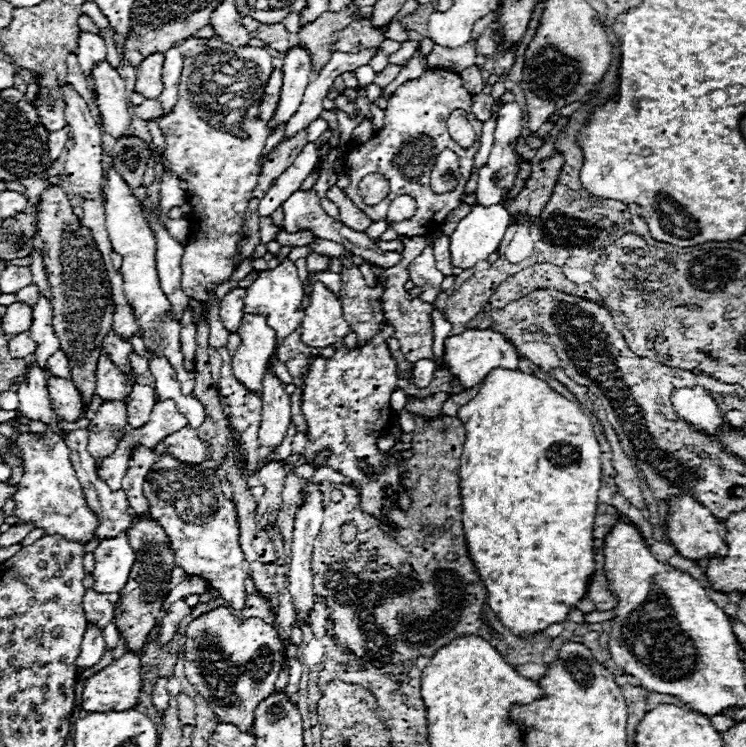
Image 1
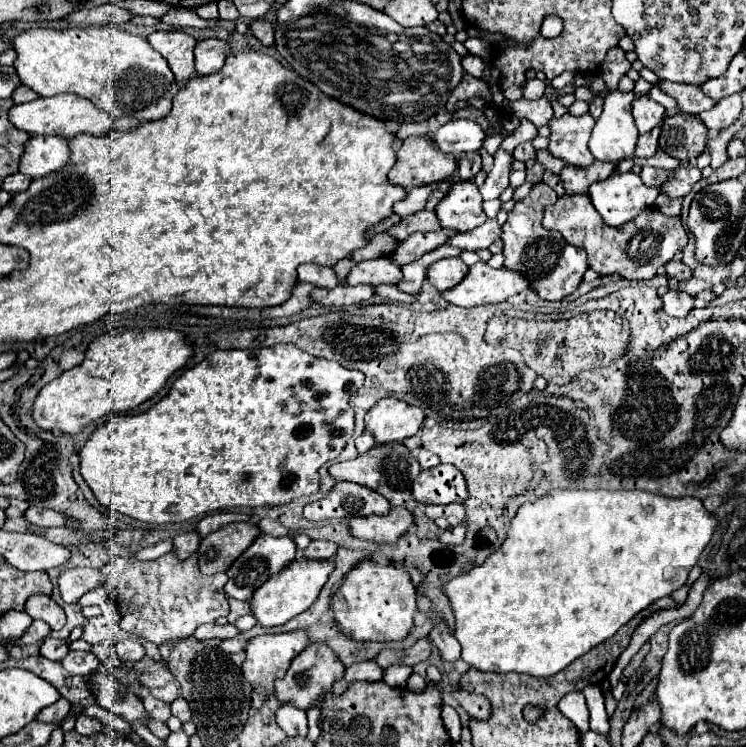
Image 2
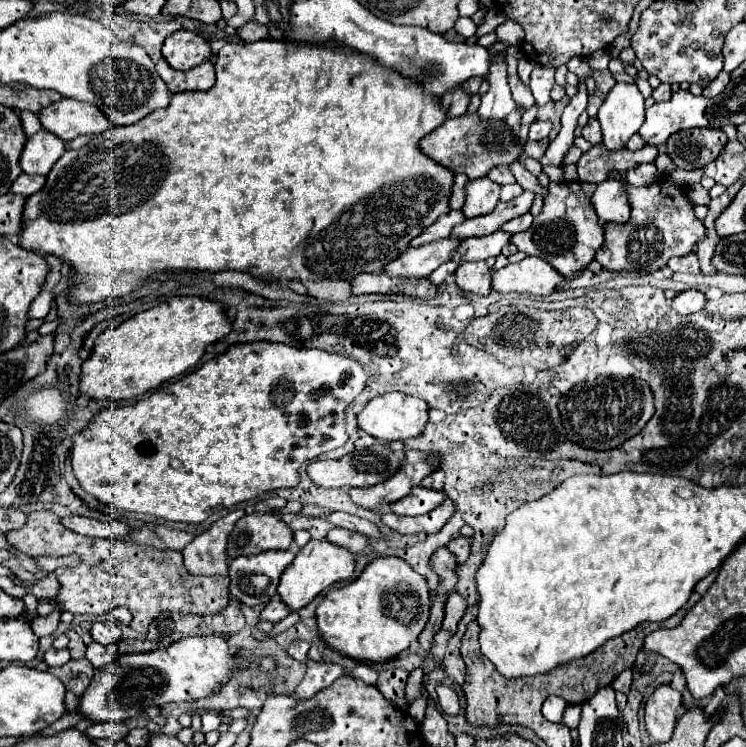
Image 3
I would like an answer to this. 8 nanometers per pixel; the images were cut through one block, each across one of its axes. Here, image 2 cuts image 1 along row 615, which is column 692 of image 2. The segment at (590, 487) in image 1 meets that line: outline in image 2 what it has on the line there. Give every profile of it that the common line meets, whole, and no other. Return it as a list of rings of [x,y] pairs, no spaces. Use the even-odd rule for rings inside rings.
[[[550,490],[546,496],[538,498],[536,502],[522,504],[516,516],[512,518],[510,530],[502,546],[494,554],[490,554],[484,564],[472,568],[470,572],[462,576],[456,576],[454,580],[450,580],[444,586],[444,592],[450,598],[450,604],[456,616],[454,636],[462,644],[462,660],[478,670],[518,672],[518,674],[526,674],[534,678],[554,676],[556,672],[566,668],[570,662],[590,652],[594,646],[612,638],[640,610],[648,608],[650,604],[654,604],[660,598],[672,596],[674,590],[682,588],[688,580],[688,572],[698,562],[702,550],[708,546],[716,528],[718,528],[718,516],[708,512],[702,500],[692,498],[692,496],[666,498],[666,496],[650,494],[646,490]]]

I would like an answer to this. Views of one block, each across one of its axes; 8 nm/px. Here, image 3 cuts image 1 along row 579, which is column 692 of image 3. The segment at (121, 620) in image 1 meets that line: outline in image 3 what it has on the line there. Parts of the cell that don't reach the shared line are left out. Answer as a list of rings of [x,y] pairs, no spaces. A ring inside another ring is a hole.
[[[694,128],[686,132],[676,132],[666,142],[666,154],[674,160],[680,170],[698,170],[714,162],[724,150],[728,136],[722,130]]]

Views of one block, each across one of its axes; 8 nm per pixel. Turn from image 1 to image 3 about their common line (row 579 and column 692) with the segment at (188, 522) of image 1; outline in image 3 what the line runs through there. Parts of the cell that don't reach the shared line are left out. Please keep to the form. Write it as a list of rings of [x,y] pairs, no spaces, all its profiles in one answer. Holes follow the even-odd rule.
[[[612,172],[610,176],[616,176],[624,182],[632,204],[632,216],[626,224],[604,226],[604,244],[596,252],[596,260],[604,270],[654,272],[666,266],[670,258],[692,252],[694,244],[706,236],[706,228],[702,220],[696,218],[694,204],[690,202],[684,186],[672,184],[670,180],[658,180],[648,186],[632,186],[620,172]]]

